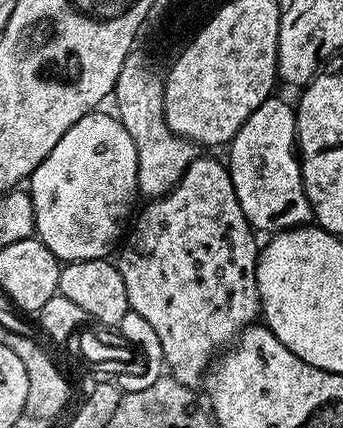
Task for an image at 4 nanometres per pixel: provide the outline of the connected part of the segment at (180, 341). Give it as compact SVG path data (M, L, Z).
M197 155L172 189L145 204L148 205L141 210L118 259L122 282L126 282L128 307L154 326L158 342L162 342L167 375L196 390L217 353L227 349L245 328L255 325L261 315L256 285L257 237L242 214L227 163L219 164L208 156Z

